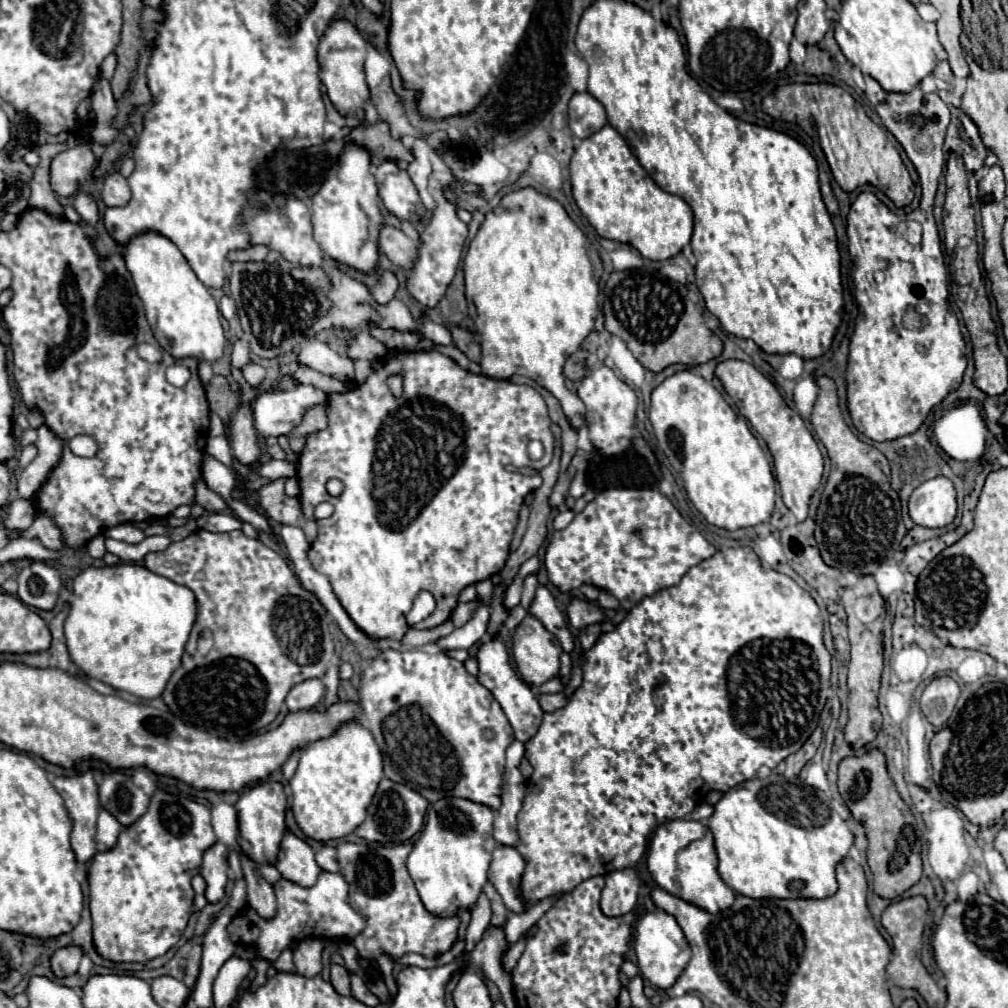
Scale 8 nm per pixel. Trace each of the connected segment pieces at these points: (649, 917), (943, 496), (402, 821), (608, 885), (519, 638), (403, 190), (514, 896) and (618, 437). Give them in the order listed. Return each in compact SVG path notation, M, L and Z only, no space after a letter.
M653 910L643 914L635 924L635 954L637 964L641 970L641 976L647 978L657 988L669 988L677 976L683 972L691 958L691 946L687 944L687 938L683 936L683 930L671 918L671 914L663 910Z
M937 476L917 486L909 498L909 516L923 528L945 528L957 514L951 480Z
M383 778L371 806L367 808L369 816L355 830L355 834L359 838L365 838L367 842L381 842L381 844L405 842L405 840L409 840L413 834L417 834L421 830L427 804L429 802L421 794L407 788L405 784L397 784L397 782L391 782L389 778Z
M631 868L605 876L601 910L605 916L621 916L633 910L639 892L639 878Z
M531 614L523 618L513 636L513 660L519 676L539 688L559 674L561 646L557 638Z
M395 162L379 164L375 168L375 180L379 188L379 198L391 214L409 222L415 222L425 214L415 184L405 170L395 166Z
M499 846L493 852L493 862L489 868L489 882L501 894L505 906L513 912L525 912L525 904L519 898L519 880L525 868L523 856L513 846Z
M605 364L591 370L583 382L579 384L577 396L583 400L587 414L585 420L589 424L589 438L593 446L605 454L605 456L615 456L621 454L629 448L631 438L633 438L633 424L635 424L635 408L637 408L637 396L635 392L621 382L611 368Z

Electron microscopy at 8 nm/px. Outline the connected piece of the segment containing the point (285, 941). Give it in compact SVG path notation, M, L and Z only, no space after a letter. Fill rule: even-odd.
M321 870L319 880L311 888L303 888L291 880L281 878L273 884L275 896L277 896L277 914L269 920L259 918L259 914L253 908L245 908L239 912L231 924L227 926L229 938L235 944L251 944L257 948L259 956L265 960L275 962L279 954L293 942L303 938L355 938L363 928L365 920L349 906L347 894L349 886L343 880L341 874L331 874L327 870Z

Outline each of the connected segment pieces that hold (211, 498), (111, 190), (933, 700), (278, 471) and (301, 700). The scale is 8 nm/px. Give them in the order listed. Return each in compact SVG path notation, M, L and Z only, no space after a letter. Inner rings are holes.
M203 476L195 484L195 504L199 504L207 512L225 512L227 510L227 504L223 502L223 498L207 488Z
M119 172L107 174L101 198L107 206L125 206L131 200L131 190L127 186L127 180Z
M939 676L921 694L921 712L933 726L943 726L959 698L959 686L949 676Z
M267 460L259 464L259 476L269 480L291 478L295 476L295 464L289 464L287 460Z
M311 678L311 680L305 680L291 688L285 704L289 706L291 712L309 710L309 708L315 708L323 700L323 694L325 694L323 682L317 678Z

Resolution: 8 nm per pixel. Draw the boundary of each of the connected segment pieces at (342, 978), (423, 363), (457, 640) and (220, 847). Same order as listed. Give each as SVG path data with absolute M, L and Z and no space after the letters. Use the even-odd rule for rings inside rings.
M331 964L331 984L341 996L351 996L351 982L349 982L349 972L343 966Z
M389 350L389 354L375 364L373 372L369 374L369 378L361 386L355 386L347 392L329 392L327 394L327 418L329 418L329 426L325 430L319 430L319 432L313 432L307 436L305 448L301 450L299 464L297 464L297 480L299 480L299 490L301 490L299 502L301 502L301 510L303 510L305 518L313 520L313 510L321 502L331 502L335 506L333 516L327 520L319 520L319 524L317 524L319 536L309 550L309 560L311 560L313 568L329 578L333 592L339 598L341 606L347 610L351 620L371 638L401 640L405 636L405 632L409 630L405 616L411 610L413 600L415 600L419 590L429 590L437 600L437 608L429 618L425 618L415 628L425 630L425 628L433 628L433 626L443 624L445 620L449 620L453 608L457 606L459 592L465 586L487 580L505 566L505 560L509 556L511 536L513 536L517 516L519 516L519 508L523 506L527 494L535 492L541 486L539 470L543 470L551 462L551 456L553 456L553 434L549 430L551 422L547 416L547 404L531 386L519 386L519 384L513 384L509 380L493 380L493 378L487 378L481 374L467 372L455 360L447 358L445 354L439 354L439 350L411 350L411 352L409 350ZM393 372L403 374L403 394L399 398L395 398L385 384L385 378ZM529 440L541 440L541 444L545 446L545 456L537 462L529 460L529 456L527 456ZM509 464L517 466L517 468L529 466L537 474L523 476L517 472L507 472L505 466L509 466ZM331 478L337 478L343 482L343 492L339 496L331 496L325 488L325 484Z
M477 600L477 608L475 608L471 620L465 626L453 630L449 636L439 638L437 646L443 650L461 650L461 648L467 650L485 636L487 624L489 624L489 606L485 606L483 602Z
M215 842L211 848L205 850L203 854L203 866L201 874L207 882L207 900L209 902L219 902L225 896L225 884L227 884L227 856L229 848L221 842Z

